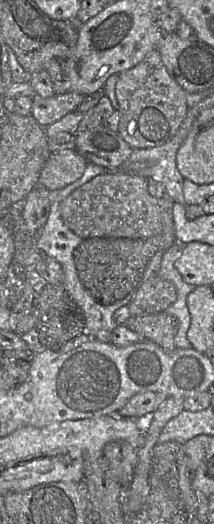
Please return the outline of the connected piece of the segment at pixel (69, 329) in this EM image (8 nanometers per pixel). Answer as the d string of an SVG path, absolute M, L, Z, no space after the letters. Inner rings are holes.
M46 283L36 290L35 298L37 299L37 322L31 331L21 335L24 341L31 343L35 336L46 348L57 351L65 342L85 333L84 312L62 283Z

